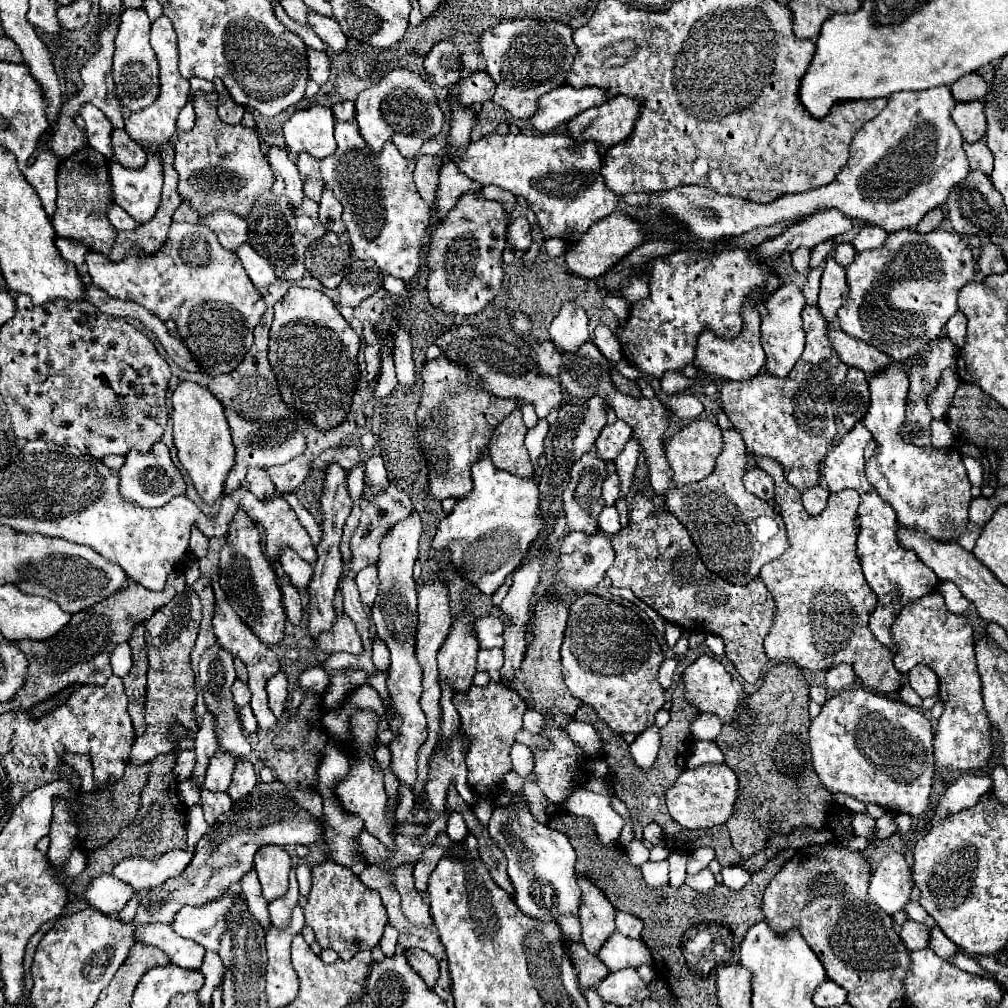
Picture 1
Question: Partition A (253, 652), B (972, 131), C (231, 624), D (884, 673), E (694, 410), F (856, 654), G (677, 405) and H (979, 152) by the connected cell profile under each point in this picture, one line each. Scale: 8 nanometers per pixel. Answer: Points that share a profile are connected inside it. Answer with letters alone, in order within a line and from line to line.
A C
B
D F
E G
H

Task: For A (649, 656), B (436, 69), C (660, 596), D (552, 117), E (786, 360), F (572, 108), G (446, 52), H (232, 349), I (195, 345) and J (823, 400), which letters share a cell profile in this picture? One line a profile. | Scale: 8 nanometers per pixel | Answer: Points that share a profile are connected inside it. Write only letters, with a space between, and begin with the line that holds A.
A
B G
C
D F
E
H I
J

